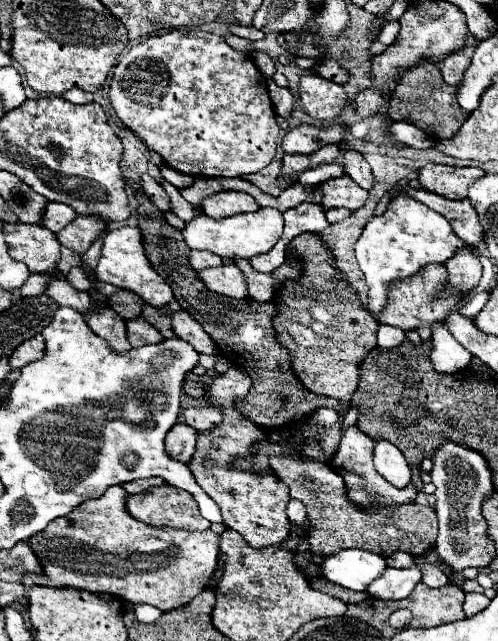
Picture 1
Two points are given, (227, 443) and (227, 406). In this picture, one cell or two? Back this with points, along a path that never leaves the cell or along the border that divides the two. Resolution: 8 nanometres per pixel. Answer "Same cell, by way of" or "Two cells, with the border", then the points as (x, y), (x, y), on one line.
Same cell, by way of (238, 446)

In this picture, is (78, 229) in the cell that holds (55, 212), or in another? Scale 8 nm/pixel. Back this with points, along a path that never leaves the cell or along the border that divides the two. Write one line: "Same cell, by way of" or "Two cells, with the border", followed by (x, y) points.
Two cells, with the border (56, 234), (58, 234), (62, 229), (64, 229), (64, 227), (68, 225), (68, 223), (71, 223), (77, 217), (77, 215)

